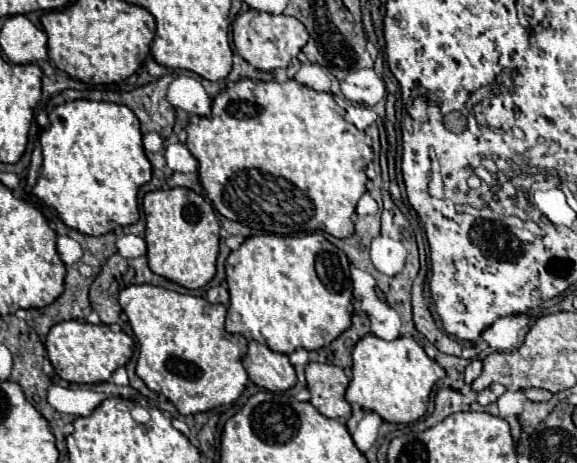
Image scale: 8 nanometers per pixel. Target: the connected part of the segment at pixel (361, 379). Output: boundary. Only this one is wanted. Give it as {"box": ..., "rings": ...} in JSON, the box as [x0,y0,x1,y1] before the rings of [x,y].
{"box":[347,333,445,423],"rings":[[[373,333],[357,341],[353,349],[353,375],[347,387],[347,401],[361,405],[365,411],[377,413],[387,423],[411,423],[427,411],[429,393],[445,369],[427,357],[423,347],[411,337],[385,341]]]}

